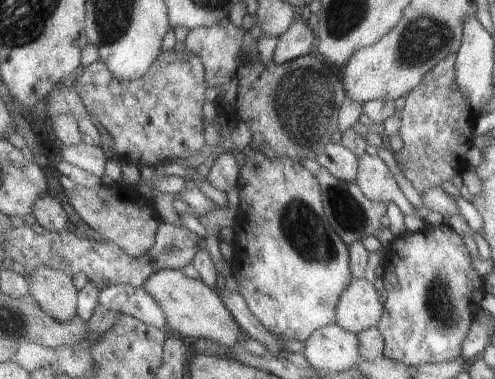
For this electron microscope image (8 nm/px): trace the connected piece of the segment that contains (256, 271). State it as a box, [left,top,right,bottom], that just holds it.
[235,145,355,341]

